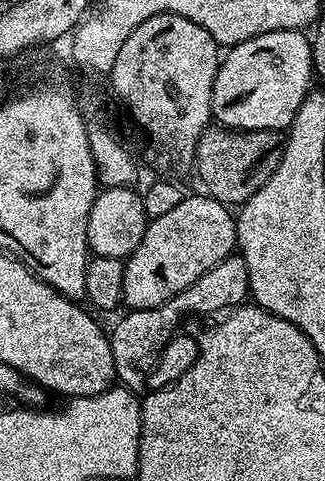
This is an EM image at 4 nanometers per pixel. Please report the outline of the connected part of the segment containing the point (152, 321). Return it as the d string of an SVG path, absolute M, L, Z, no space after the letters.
M231 255L216 263L212 271L200 275L200 279L192 283L192 287L180 291L180 295L168 299L162 305L123 312L124 315L115 323L114 330L111 328L108 333L114 376L120 382L121 388L135 391L147 388L146 380L149 379L150 372L157 367L166 344L173 339L178 324L185 317L190 317L193 313L221 314L223 311L233 310L247 300L249 292L248 267L241 255Z

